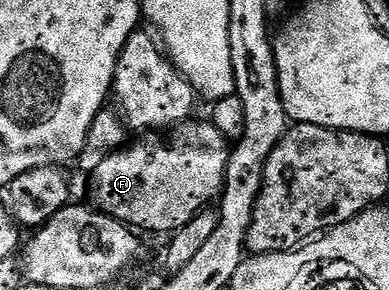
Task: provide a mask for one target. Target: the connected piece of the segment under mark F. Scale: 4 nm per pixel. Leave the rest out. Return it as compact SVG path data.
M210 121L179 124L166 137L143 137L140 143L124 146L112 152L101 167L90 176L90 202L104 215L110 215L126 223L128 228L143 231L167 231L174 233L196 214L220 198L223 184L227 182L227 170L231 161L232 144Z

